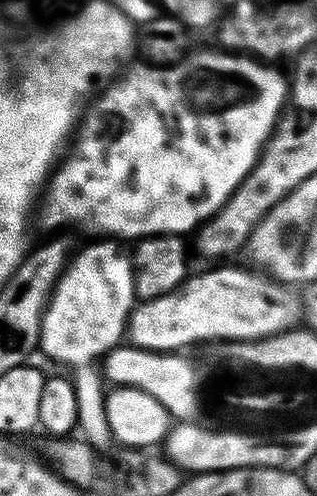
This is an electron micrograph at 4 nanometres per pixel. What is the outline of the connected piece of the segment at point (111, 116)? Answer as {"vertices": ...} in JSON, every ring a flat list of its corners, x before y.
{"vertices":[[201,52,197,57,196,55,192,57,193,64,178,62,168,66,158,66,152,62,145,62,142,68,130,67,124,75,114,79,106,87,110,88,101,97,98,95,92,101,94,104,90,106,89,113,84,113,85,121,83,119,80,121,81,133,78,134,77,141,73,144,73,153,69,157,66,155,49,176,47,187,43,192,45,201,41,204,42,222,49,228,65,228,68,224,86,224,89,228,98,228,102,232,100,234,102,237,137,242,147,236,186,234,185,232,191,231,192,228,193,232,200,229,206,222,212,221,229,204,234,193,250,179,255,165,261,160,266,145,274,135,273,127,276,126,277,119,281,116,281,107,284,106,285,99,288,96,290,99,291,96,284,74,279,69,272,68,269,65,272,63,262,62,249,54,233,52]]}

